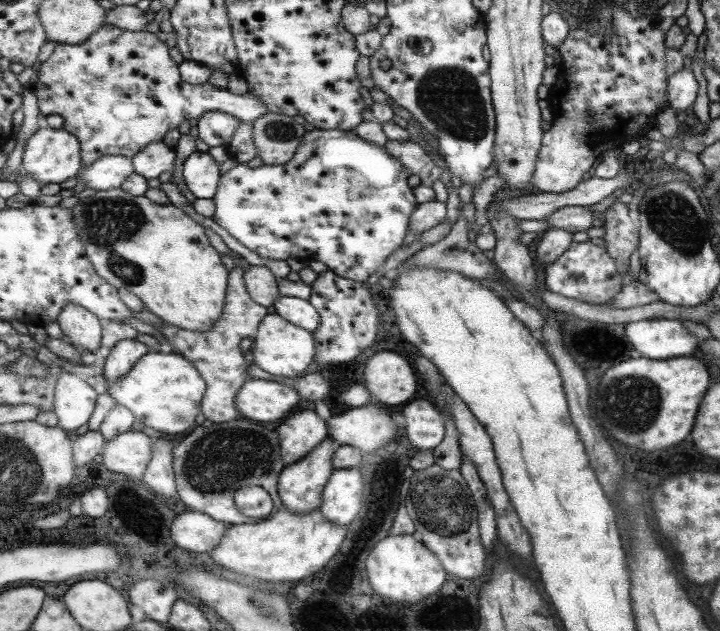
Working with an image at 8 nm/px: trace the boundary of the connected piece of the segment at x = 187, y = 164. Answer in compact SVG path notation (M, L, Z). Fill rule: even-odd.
M196 151L184 162L182 176L196 199L213 199L220 184L220 166L208 152Z

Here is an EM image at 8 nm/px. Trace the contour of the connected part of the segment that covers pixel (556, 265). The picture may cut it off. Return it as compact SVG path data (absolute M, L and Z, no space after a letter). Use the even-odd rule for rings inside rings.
M572 241L570 248L546 266L545 271L548 290L592 305L610 303L610 299L614 299L623 288L623 275L618 270L616 260L608 254L606 248L594 245L590 241Z

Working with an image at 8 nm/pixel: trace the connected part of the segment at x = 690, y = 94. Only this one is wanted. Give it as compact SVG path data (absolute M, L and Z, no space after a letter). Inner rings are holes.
M687 63L682 70L668 78L669 107L674 108L676 112L688 110L697 98L698 88L698 82Z

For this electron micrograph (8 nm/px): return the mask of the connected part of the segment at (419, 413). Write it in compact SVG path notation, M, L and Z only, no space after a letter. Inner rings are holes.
M426 398L413 400L404 408L406 426L402 434L420 450L436 448L444 438L444 418L430 402L426 402Z

